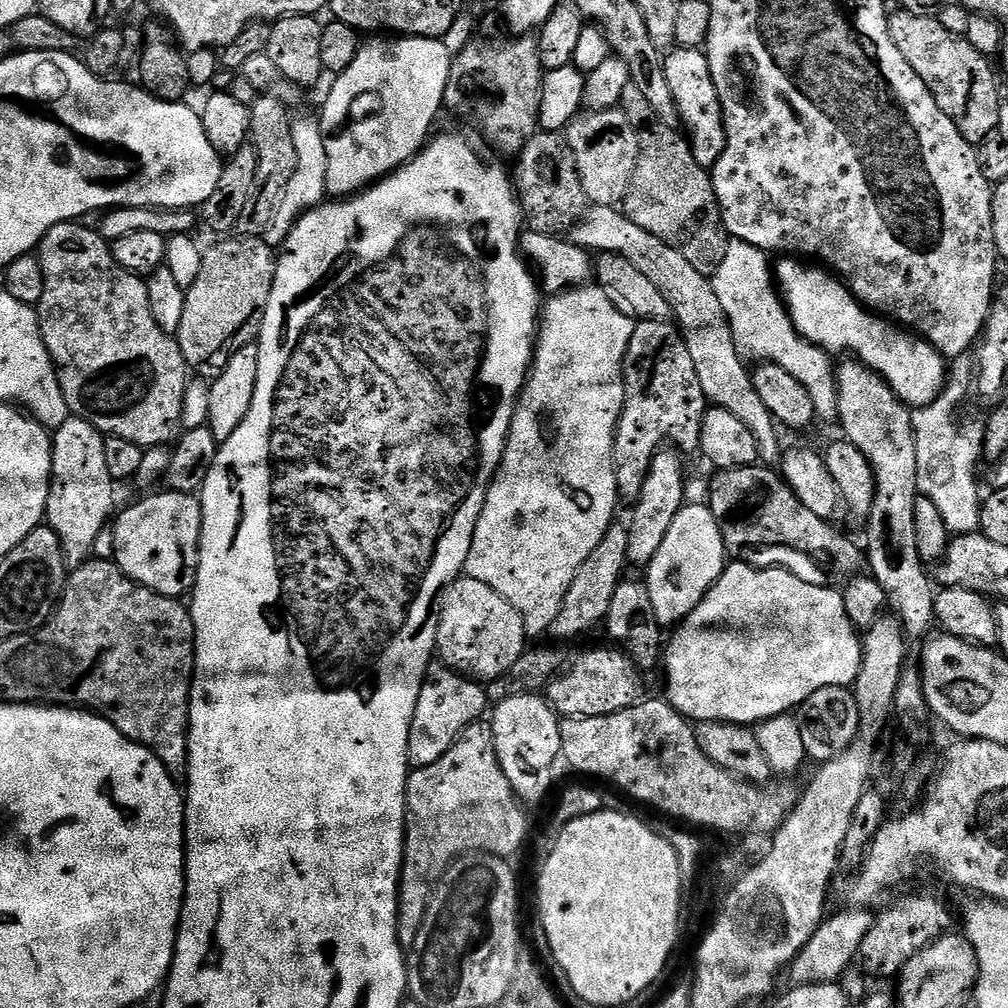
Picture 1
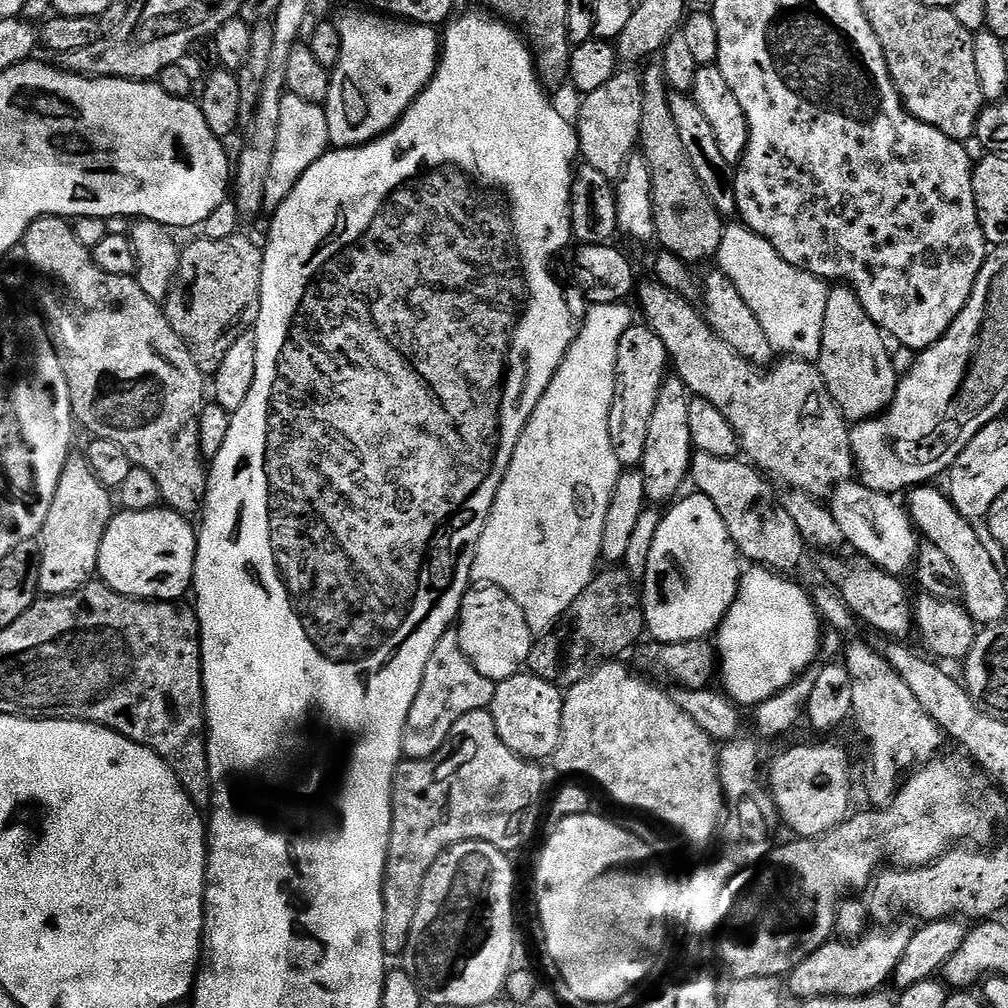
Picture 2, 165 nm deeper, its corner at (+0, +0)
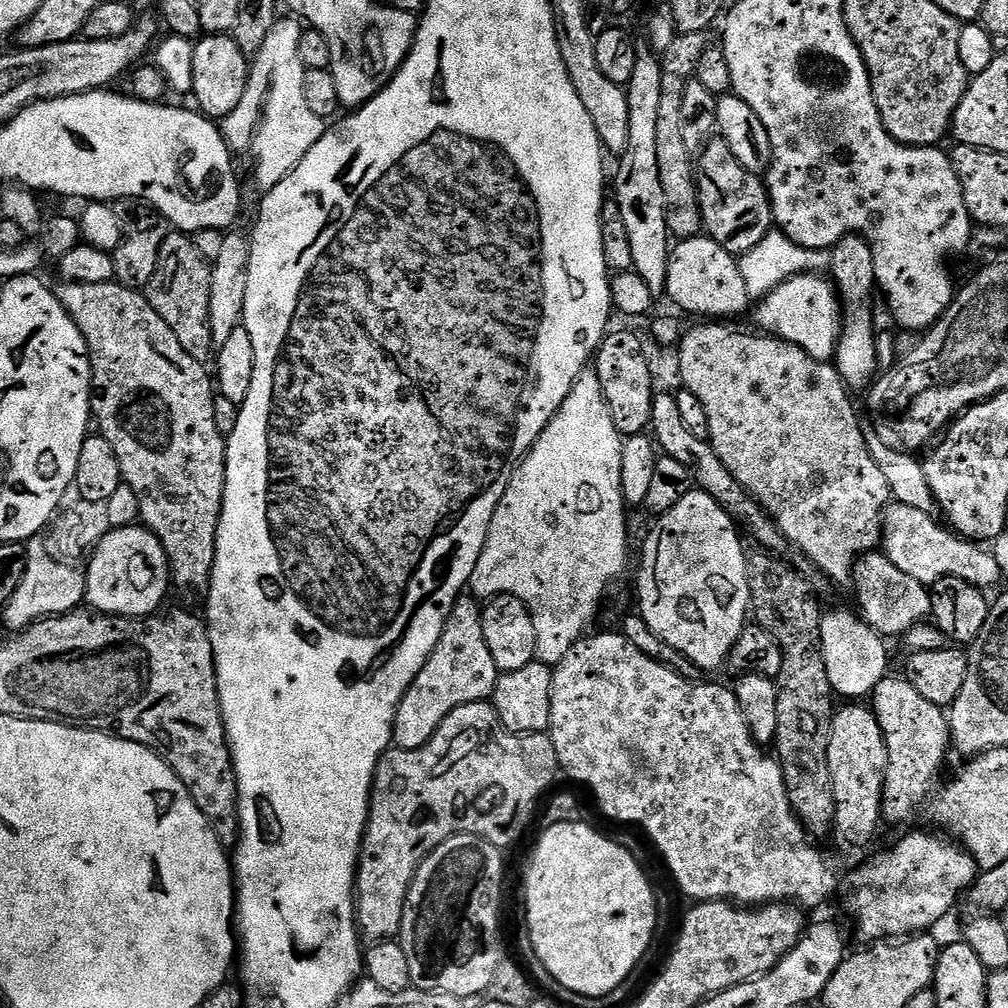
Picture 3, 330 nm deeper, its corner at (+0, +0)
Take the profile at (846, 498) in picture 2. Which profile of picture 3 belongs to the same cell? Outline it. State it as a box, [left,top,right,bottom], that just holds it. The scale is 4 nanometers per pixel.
[882,503,1001,590]

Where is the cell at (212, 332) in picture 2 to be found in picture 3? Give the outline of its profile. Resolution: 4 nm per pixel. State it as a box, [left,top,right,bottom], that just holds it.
[146,230,214,362]

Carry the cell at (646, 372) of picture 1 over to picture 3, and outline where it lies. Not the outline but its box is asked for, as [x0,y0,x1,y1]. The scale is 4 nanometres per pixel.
[594,331,652,437]

